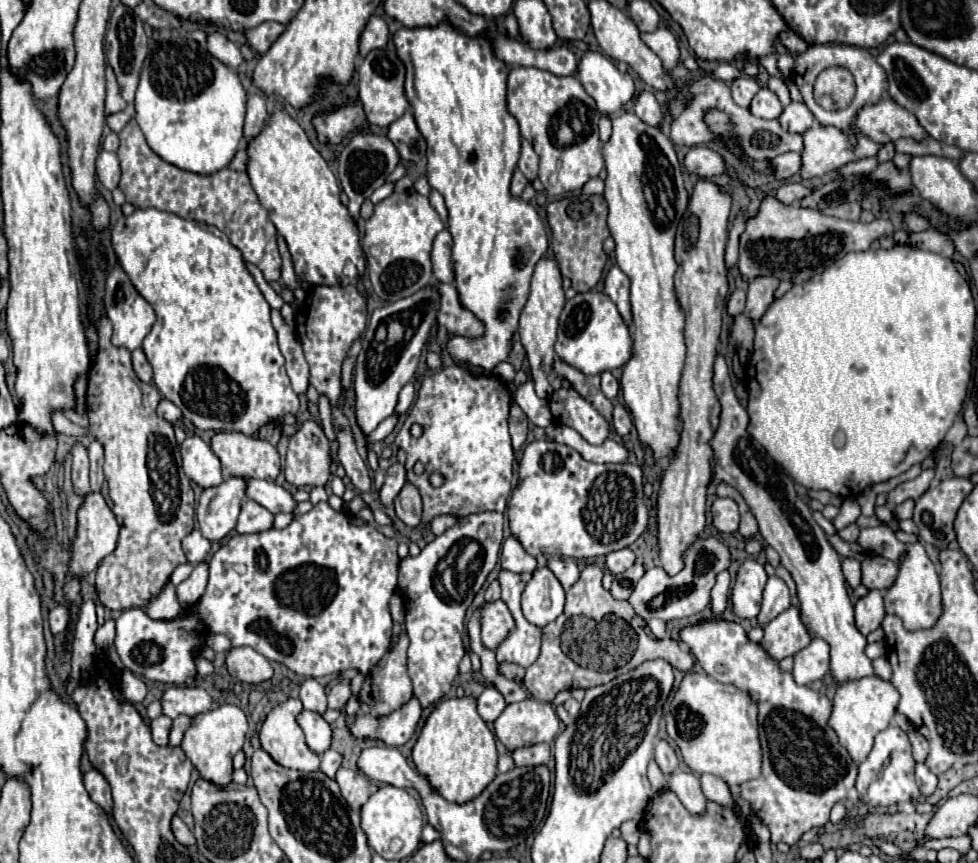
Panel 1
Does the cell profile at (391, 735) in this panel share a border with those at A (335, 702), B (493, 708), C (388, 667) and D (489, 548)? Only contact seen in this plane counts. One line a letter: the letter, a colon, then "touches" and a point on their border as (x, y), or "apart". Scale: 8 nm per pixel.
A: touches (346, 702)
B: apart
C: touches (384, 714)
D: touches (419, 700)

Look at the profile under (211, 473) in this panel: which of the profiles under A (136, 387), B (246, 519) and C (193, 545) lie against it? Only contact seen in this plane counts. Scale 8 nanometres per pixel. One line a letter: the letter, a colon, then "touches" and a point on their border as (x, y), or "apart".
A: touches (180, 455)
B: apart
C: apart

